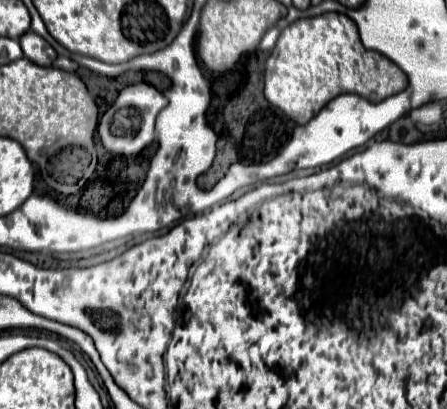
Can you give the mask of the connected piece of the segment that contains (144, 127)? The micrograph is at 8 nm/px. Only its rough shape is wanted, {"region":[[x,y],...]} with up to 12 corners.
{"region":[[149,83],[125,87],[99,121],[115,155],[155,139],[167,99]]}

